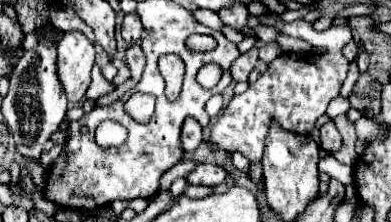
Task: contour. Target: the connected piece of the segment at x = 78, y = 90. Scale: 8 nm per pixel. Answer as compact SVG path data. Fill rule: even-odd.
M81 31L63 33L57 57L59 81L71 103L79 103L91 83L91 67L95 65L95 47Z

